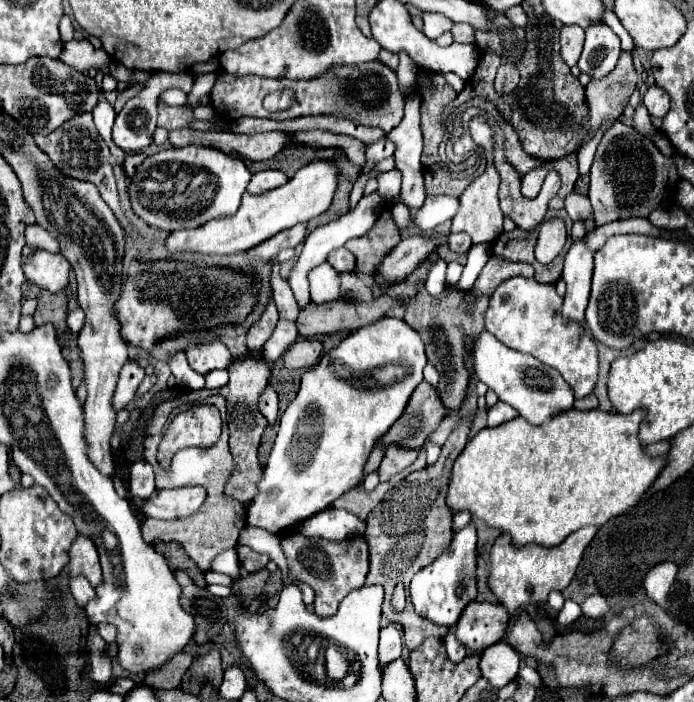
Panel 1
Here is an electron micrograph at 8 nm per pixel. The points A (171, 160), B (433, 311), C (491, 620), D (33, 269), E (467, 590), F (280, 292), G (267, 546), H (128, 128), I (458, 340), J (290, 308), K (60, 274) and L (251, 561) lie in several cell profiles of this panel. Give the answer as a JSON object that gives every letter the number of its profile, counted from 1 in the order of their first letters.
{"A":1,"B":2,"C":3,"D":4,"E":5,"F":6,"G":7,"H":8,"I":2,"J":6,"K":4,"L":9}

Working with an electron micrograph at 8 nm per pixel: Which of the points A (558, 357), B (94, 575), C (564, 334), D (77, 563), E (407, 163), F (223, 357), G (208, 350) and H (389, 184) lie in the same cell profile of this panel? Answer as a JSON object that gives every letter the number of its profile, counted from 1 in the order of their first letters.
{"A":1,"B":2,"C":1,"D":2,"E":3,"F":4,"G":4,"H":5}

